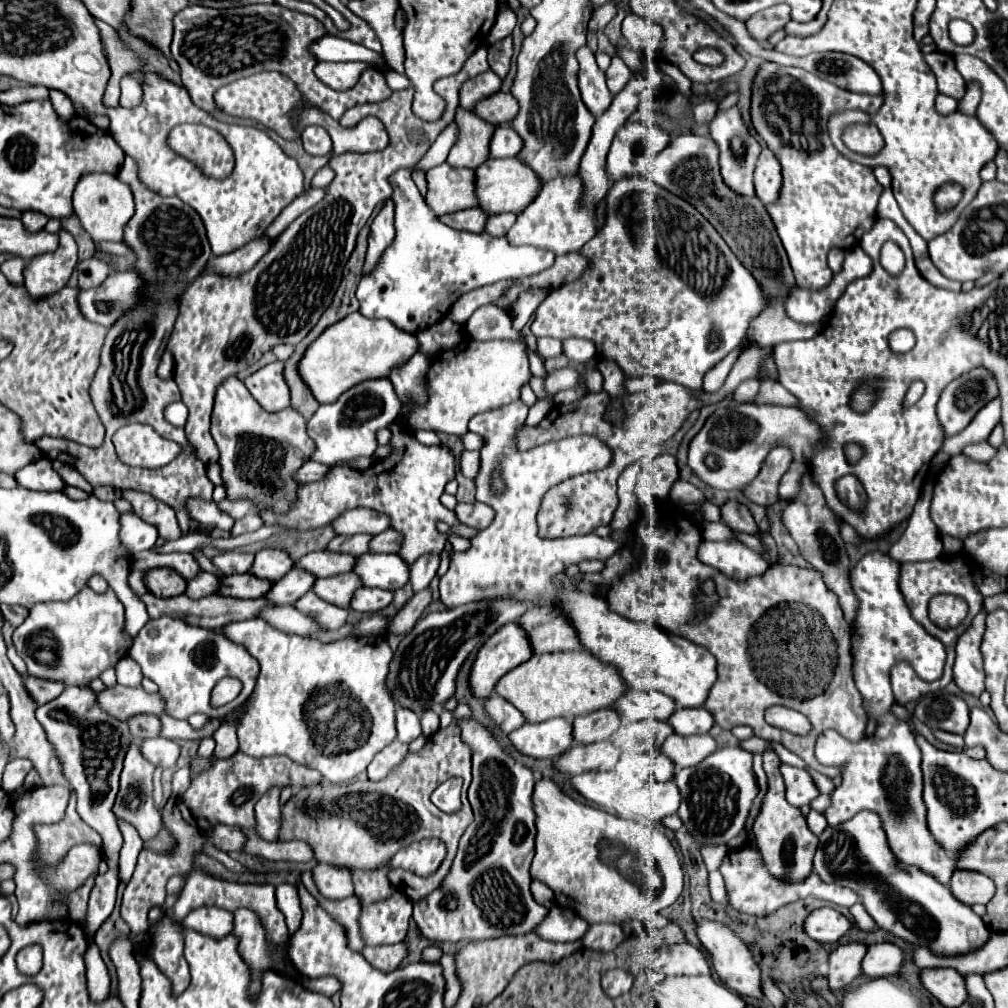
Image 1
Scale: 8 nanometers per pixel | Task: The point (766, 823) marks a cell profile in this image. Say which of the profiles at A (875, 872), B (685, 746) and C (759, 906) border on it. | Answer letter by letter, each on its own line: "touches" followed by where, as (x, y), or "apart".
A: touches (815, 853)
B: apart
C: touches (777, 877)

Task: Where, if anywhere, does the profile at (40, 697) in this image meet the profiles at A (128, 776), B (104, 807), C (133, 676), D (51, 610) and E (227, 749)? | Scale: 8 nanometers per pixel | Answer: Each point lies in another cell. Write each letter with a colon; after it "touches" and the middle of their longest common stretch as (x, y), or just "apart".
A: apart
B: touches (52, 699)
C: apart
D: touches (48, 679)
E: apart

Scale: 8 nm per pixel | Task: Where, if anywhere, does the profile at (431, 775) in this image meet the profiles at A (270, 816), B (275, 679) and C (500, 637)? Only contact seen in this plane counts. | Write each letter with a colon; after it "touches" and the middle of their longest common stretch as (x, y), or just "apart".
A: touches (280, 822)
B: touches (340, 784)
C: apart

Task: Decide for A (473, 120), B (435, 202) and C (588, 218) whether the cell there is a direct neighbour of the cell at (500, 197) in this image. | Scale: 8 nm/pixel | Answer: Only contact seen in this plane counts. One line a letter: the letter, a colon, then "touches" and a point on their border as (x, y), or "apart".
A: touches (482, 163)
B: touches (476, 186)
C: touches (533, 200)

